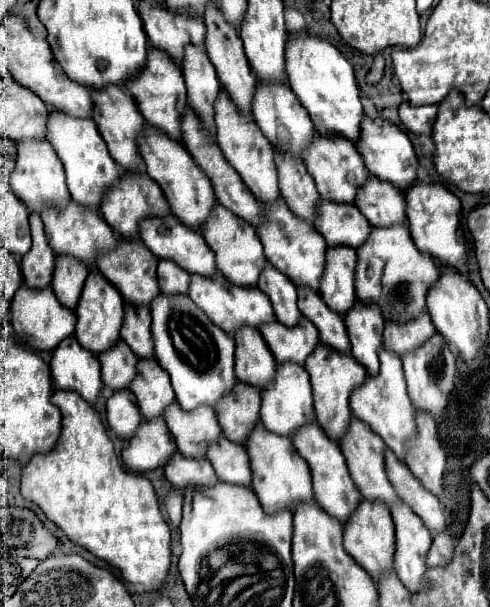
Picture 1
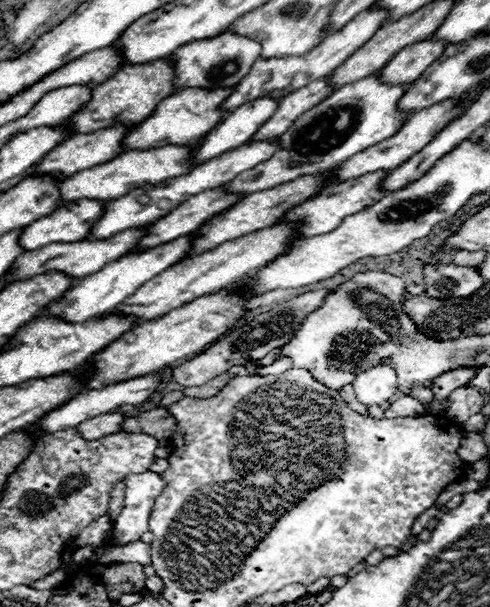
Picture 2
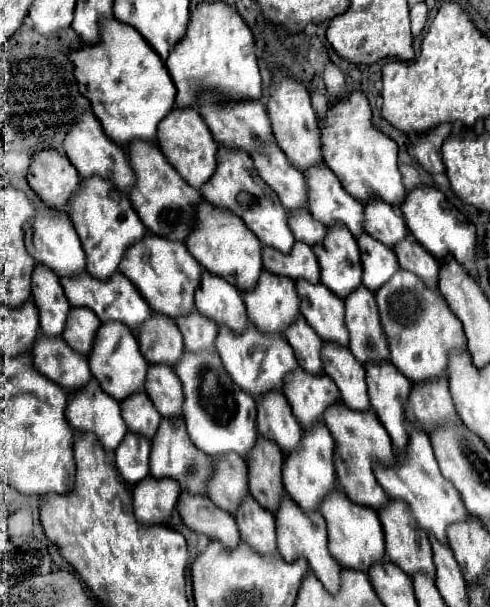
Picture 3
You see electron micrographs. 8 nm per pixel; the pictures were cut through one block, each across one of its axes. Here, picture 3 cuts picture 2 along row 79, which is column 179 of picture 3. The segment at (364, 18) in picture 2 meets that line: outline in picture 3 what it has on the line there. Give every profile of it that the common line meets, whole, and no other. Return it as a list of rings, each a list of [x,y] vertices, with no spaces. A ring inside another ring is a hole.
[[[148,232],[138,246],[128,250],[124,262],[120,264],[120,272],[130,278],[152,312],[176,320],[180,316],[188,316],[194,310],[194,294],[200,286],[202,266],[190,256],[184,244],[168,242],[166,238],[150,236]]]

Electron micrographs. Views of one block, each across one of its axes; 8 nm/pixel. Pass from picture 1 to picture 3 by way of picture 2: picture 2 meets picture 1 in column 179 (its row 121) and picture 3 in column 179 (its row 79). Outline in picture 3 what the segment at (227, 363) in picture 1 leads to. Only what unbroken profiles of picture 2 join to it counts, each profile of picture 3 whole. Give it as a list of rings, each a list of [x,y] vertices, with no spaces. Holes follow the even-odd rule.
[[[184,352],[174,372],[184,386],[184,422],[192,442],[212,458],[222,458],[226,454],[248,458],[258,440],[256,402],[228,378],[220,358],[210,352]]]

